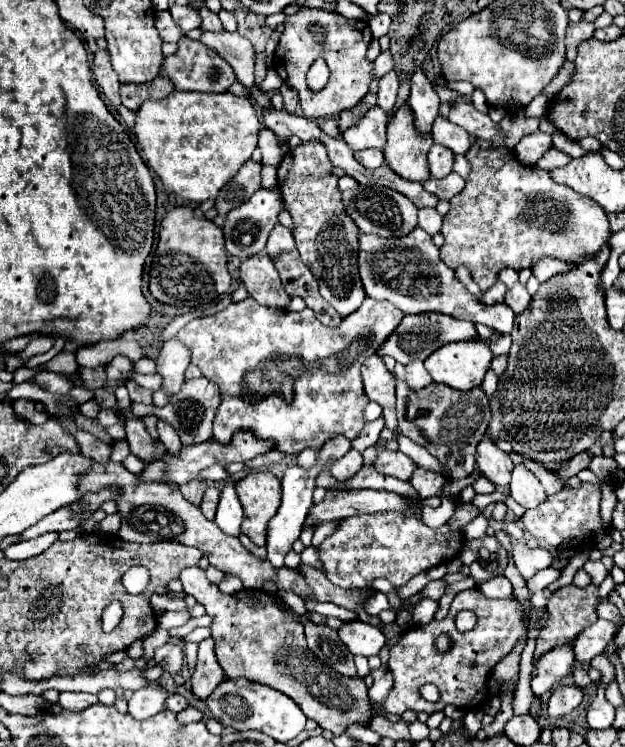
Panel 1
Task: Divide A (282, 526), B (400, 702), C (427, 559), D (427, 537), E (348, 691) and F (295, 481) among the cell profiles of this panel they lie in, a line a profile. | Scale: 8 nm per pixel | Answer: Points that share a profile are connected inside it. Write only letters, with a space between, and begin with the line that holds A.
A F
B
C D
E

